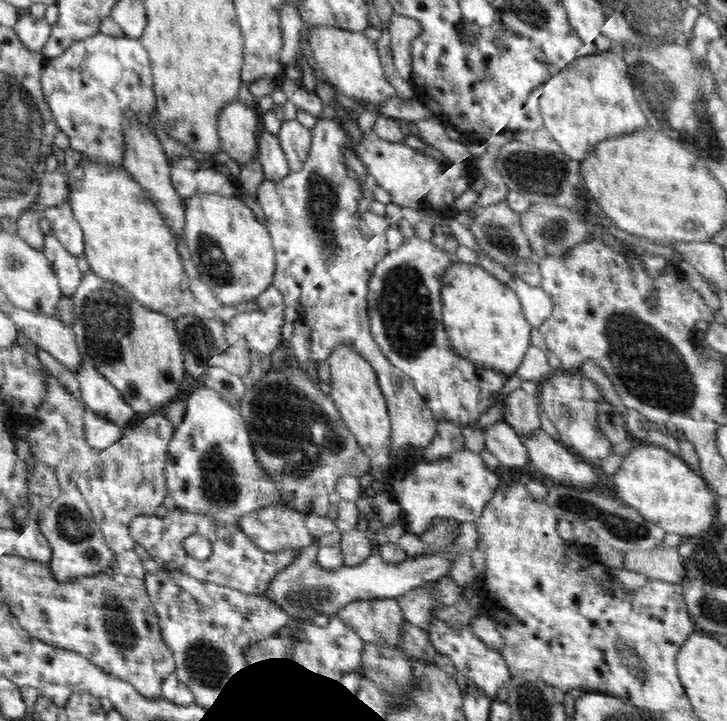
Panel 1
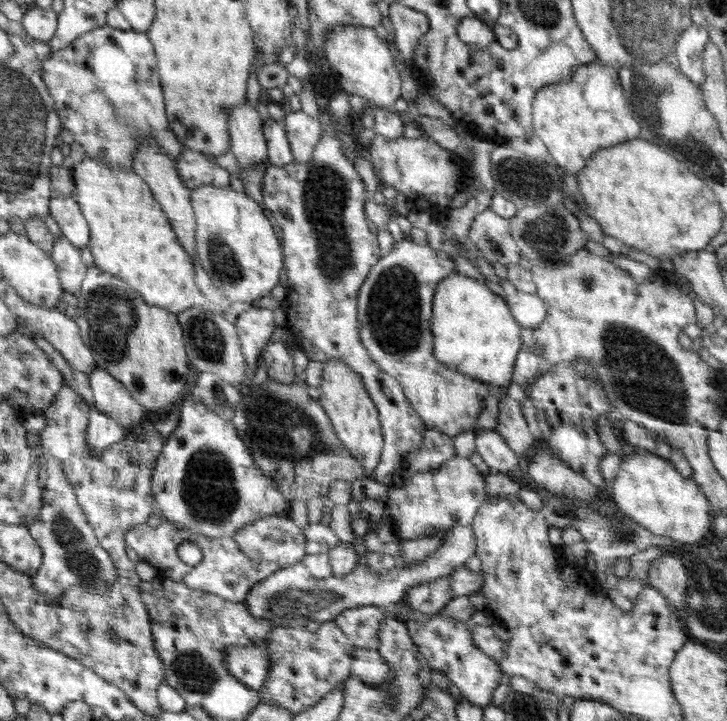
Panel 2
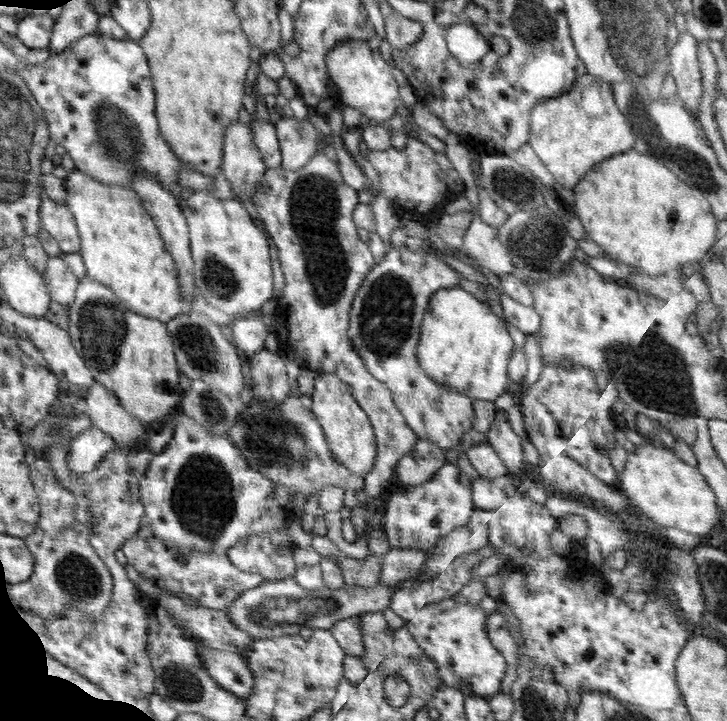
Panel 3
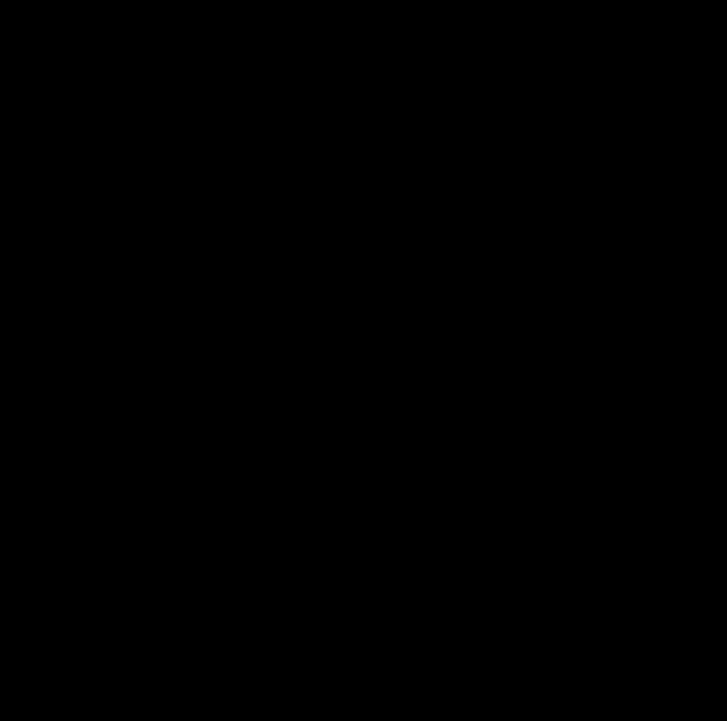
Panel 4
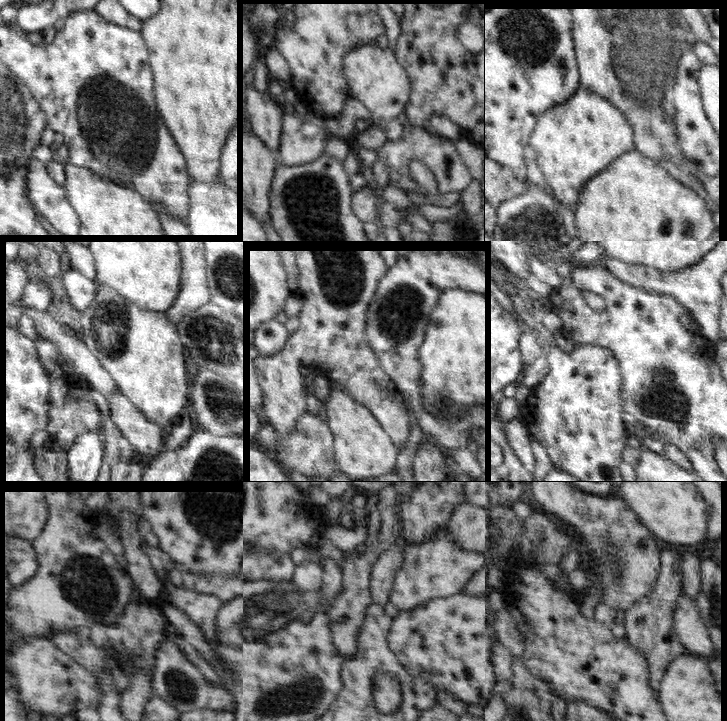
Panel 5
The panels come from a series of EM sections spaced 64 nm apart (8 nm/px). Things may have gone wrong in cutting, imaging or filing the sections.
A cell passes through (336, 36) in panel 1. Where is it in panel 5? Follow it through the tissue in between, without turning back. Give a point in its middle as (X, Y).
(374, 76)

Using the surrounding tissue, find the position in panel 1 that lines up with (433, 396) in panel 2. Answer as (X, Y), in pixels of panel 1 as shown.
(440, 390)

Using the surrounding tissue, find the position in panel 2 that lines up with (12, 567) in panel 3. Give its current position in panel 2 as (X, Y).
(18, 558)

